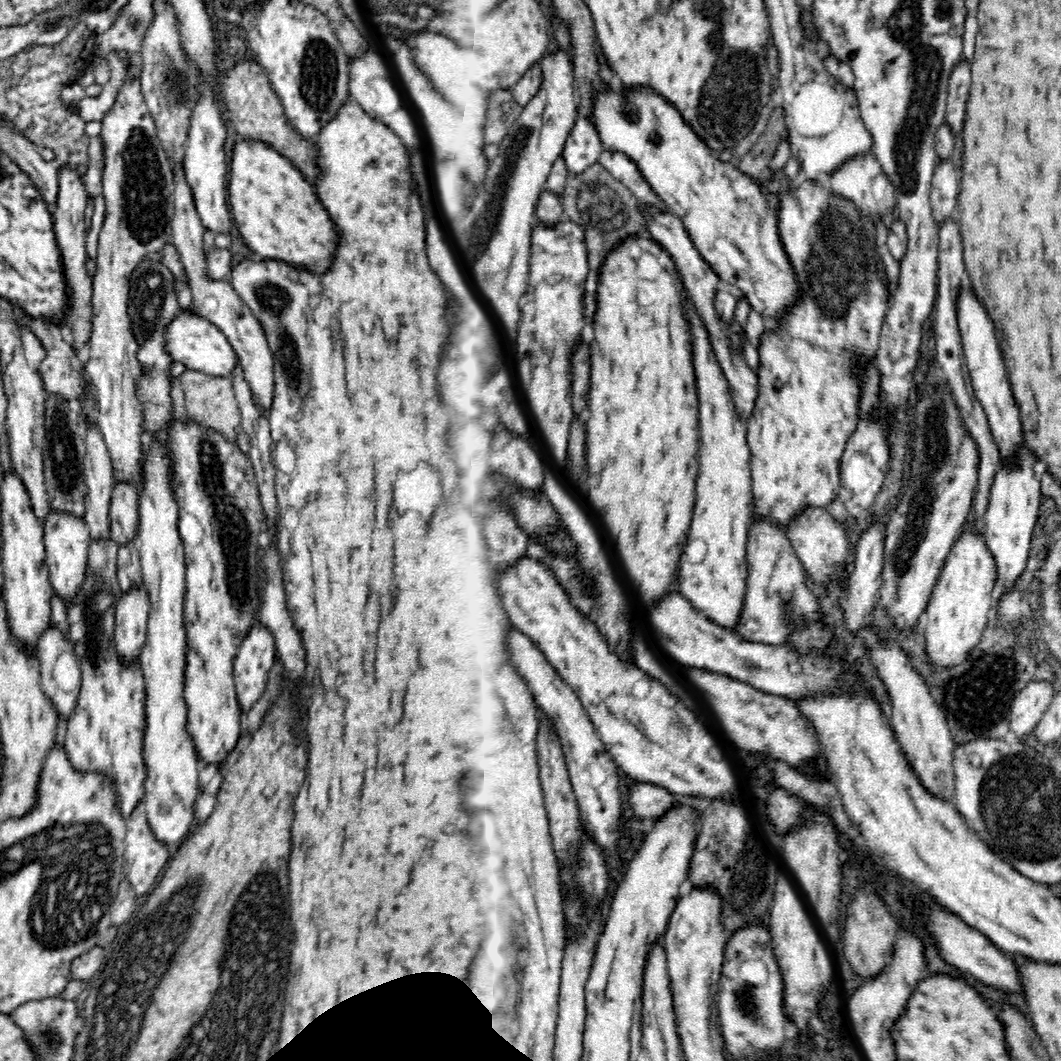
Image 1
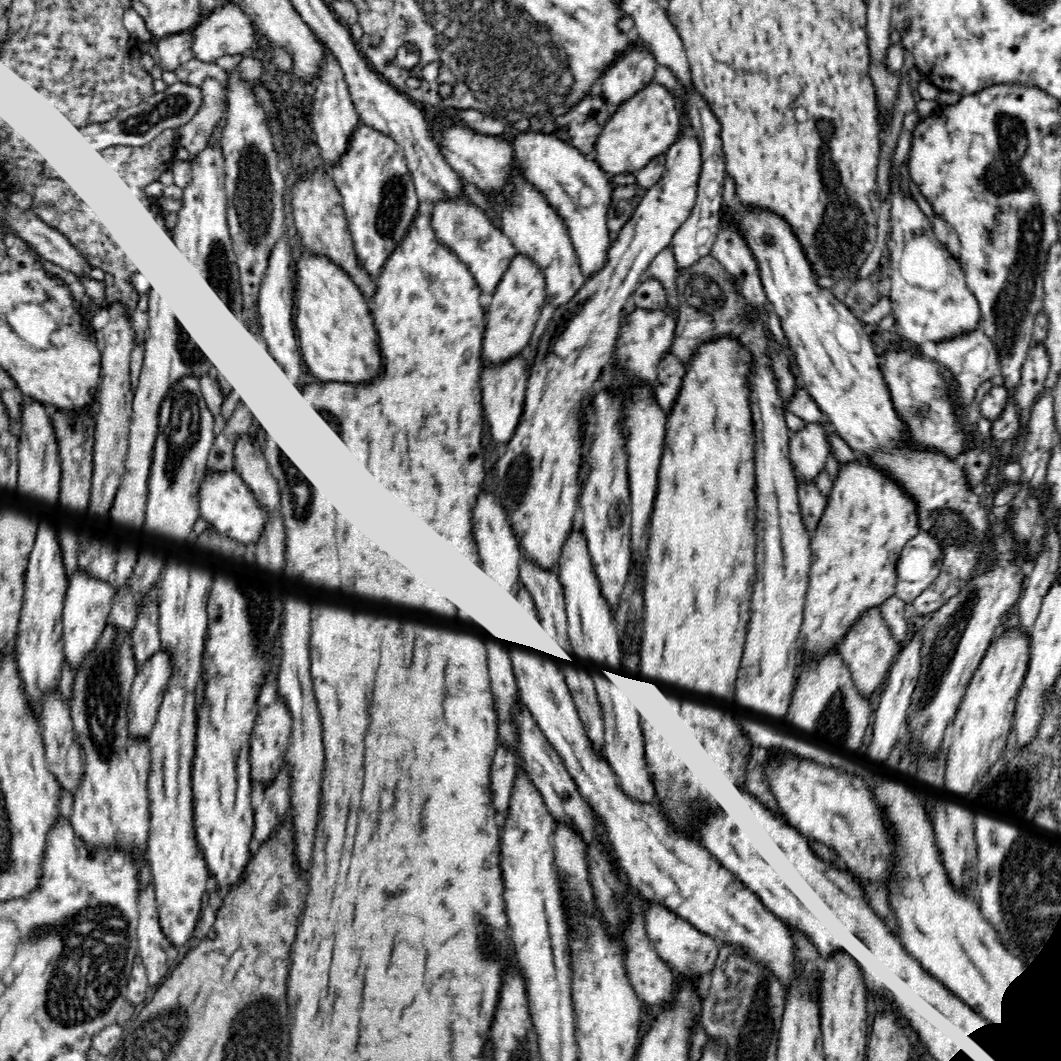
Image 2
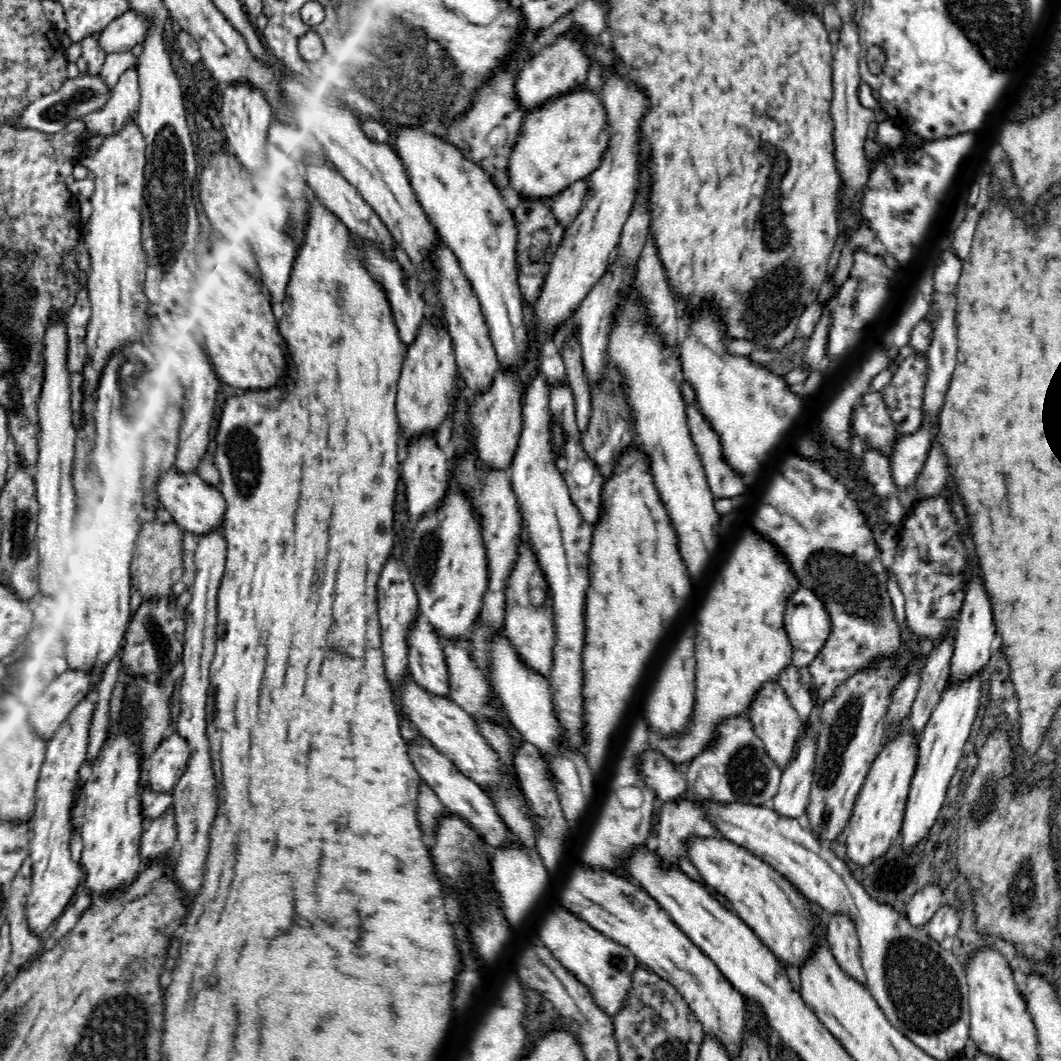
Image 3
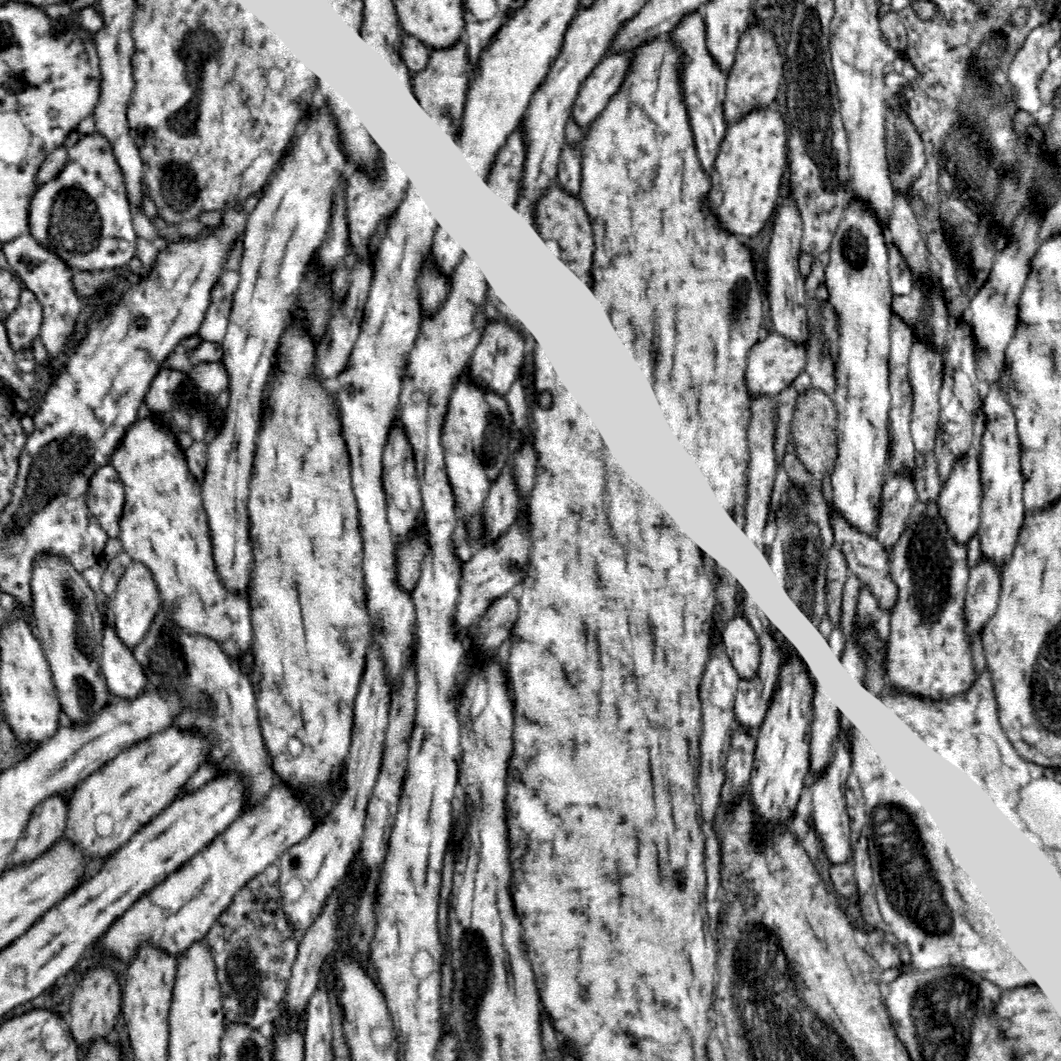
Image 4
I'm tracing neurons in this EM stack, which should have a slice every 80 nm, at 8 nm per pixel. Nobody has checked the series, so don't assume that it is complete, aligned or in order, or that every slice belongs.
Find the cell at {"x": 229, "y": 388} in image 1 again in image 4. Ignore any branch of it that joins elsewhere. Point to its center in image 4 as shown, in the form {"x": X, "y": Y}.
{"x": 814, "y": 428}

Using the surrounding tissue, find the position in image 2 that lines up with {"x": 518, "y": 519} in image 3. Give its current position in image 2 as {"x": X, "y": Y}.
{"x": 603, "y": 422}

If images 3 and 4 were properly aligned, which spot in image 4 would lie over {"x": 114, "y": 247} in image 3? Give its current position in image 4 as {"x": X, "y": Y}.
{"x": 865, "y": 137}

